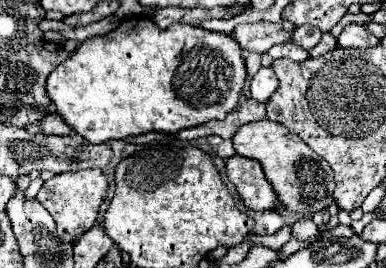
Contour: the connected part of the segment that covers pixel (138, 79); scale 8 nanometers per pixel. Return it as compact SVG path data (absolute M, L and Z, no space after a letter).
M134 16L122 20L116 30L104 36L84 40L62 64L58 64L58 68L54 68L54 72L50 72L46 92L50 94L56 112L76 134L90 144L102 144L106 140L130 138L152 130L174 134L212 118L222 120L238 104L244 80L244 58L234 38L188 24L174 24L162 30L152 20Z

